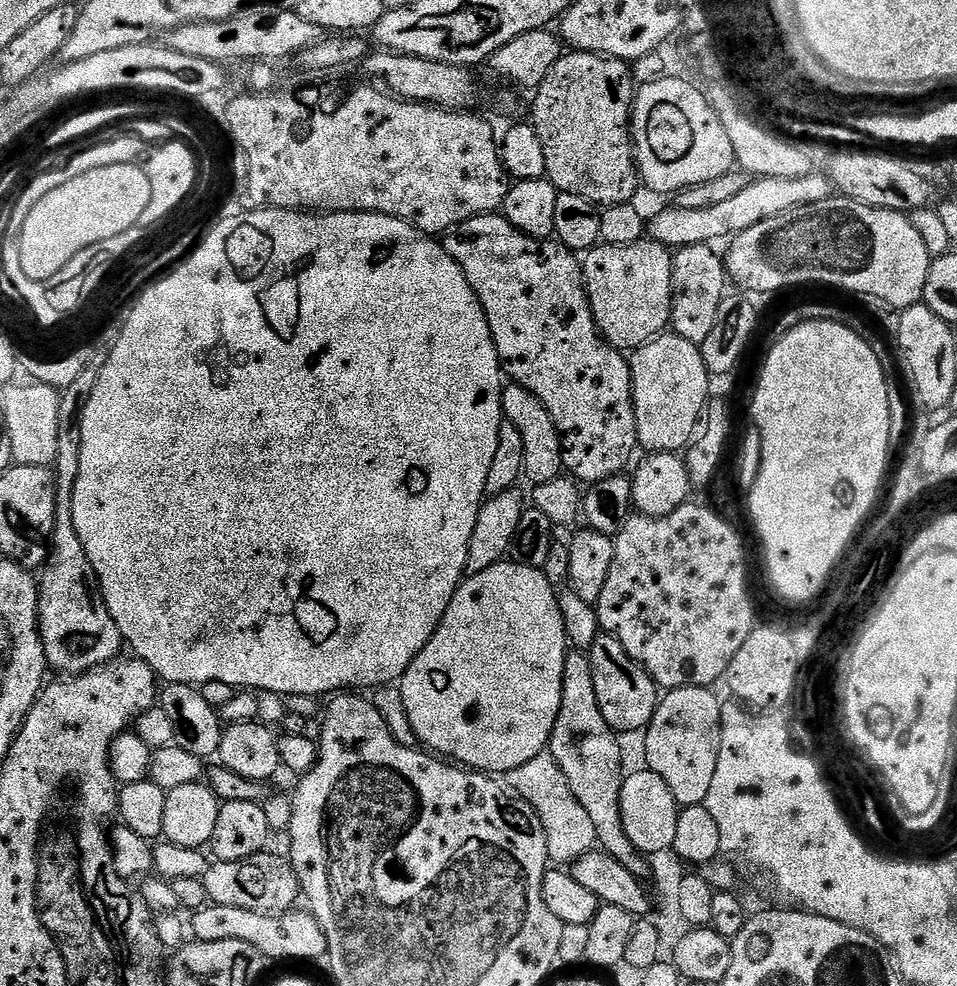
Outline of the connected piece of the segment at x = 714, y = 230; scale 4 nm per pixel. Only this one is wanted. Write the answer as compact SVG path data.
M813 172L800 179L770 179L761 177L751 181L746 189L736 194L729 201L706 207L703 210L686 210L669 206L660 211L646 226L647 235L667 248L681 248L686 245L714 244L716 240L729 239L745 232L750 226L765 221L766 218L788 212L799 205L812 205L826 201L835 195L836 188L827 174Z

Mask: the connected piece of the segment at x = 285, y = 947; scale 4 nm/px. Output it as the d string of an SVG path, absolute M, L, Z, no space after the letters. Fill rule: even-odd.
M218 904L199 909L193 915L196 917L190 920L190 932L195 939L206 942L250 942L250 946L254 946L261 957L269 956L272 960L316 960L319 956L321 959L328 951L324 931L311 911L300 911L265 914Z

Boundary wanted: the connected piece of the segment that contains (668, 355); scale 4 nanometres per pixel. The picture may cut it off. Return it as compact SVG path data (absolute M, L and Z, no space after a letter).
M661 334L635 349L630 363L639 447L648 454L687 449L701 427L710 399L710 373L702 362L700 345L675 334Z

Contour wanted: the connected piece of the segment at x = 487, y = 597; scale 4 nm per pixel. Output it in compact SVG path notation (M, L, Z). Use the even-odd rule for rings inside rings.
M505 558L486 570L471 573L467 578L461 580L460 589L454 594L450 606L446 606L446 614L442 618L438 630L430 638L430 642L426 642L426 646L414 658L414 662L408 667L406 674L398 681L402 702L406 706L406 714L410 718L410 726L416 732L417 741L421 745L429 744L429 746L424 746L431 749L433 753L443 754L469 769L485 774L506 774L510 770L524 765L525 762L530 762L530 758L540 755L549 747L552 739L554 722L558 718L558 710L562 706L564 657L568 655L569 651L568 636L564 633L564 623L562 622L562 610L559 609L558 588L547 580L543 568L517 564L515 560Z

